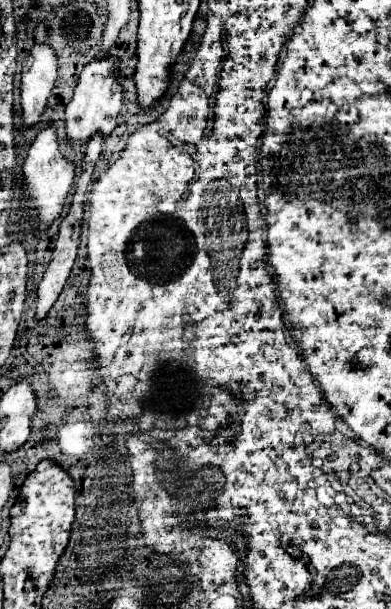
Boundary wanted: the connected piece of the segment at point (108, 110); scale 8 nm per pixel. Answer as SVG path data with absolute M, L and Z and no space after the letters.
M105 55L101 59L93 59L91 63L85 65L85 69L79 75L79 83L75 87L75 95L71 103L65 107L65 123L67 123L67 139L77 147L77 153L85 153L85 143L93 133L103 133L105 137L115 129L117 125L117 115L123 103L121 95L121 83L117 81L115 67L119 65L119 57Z

